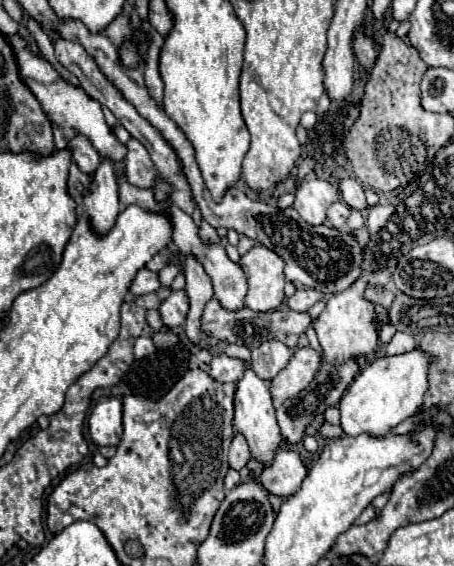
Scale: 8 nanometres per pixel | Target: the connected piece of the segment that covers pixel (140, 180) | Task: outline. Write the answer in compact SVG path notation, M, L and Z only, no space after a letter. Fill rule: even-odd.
M132 139L126 143L128 153L126 153L126 171L124 177L128 183L132 183L134 187L142 187L142 189L152 189L156 183L156 167L146 151L146 147Z

